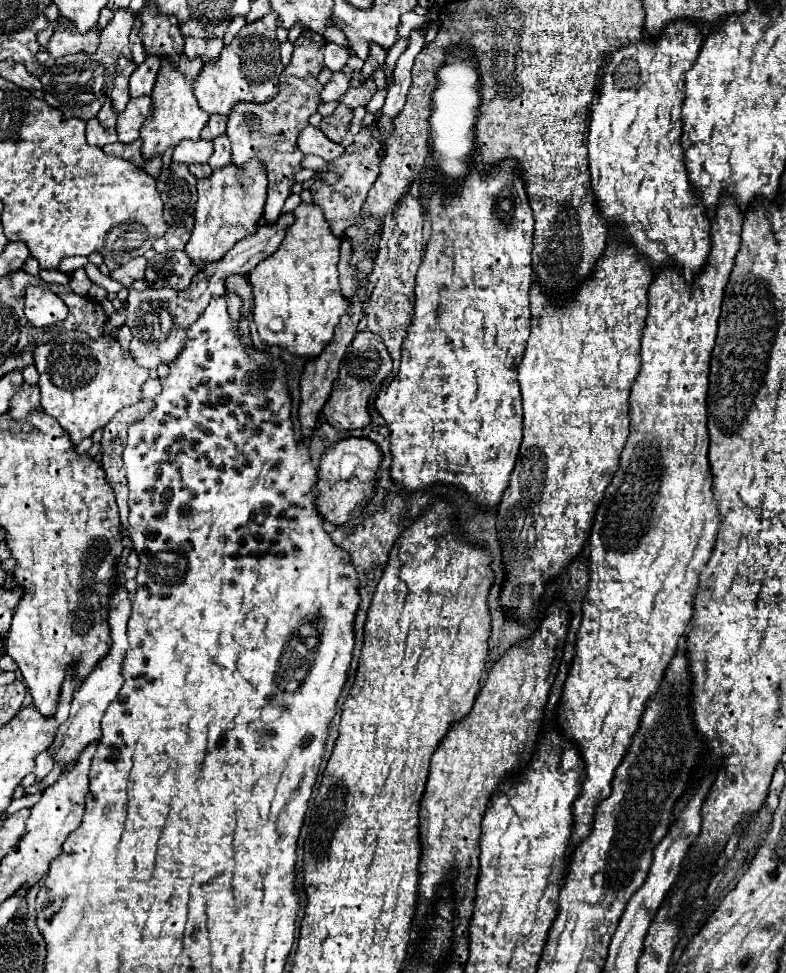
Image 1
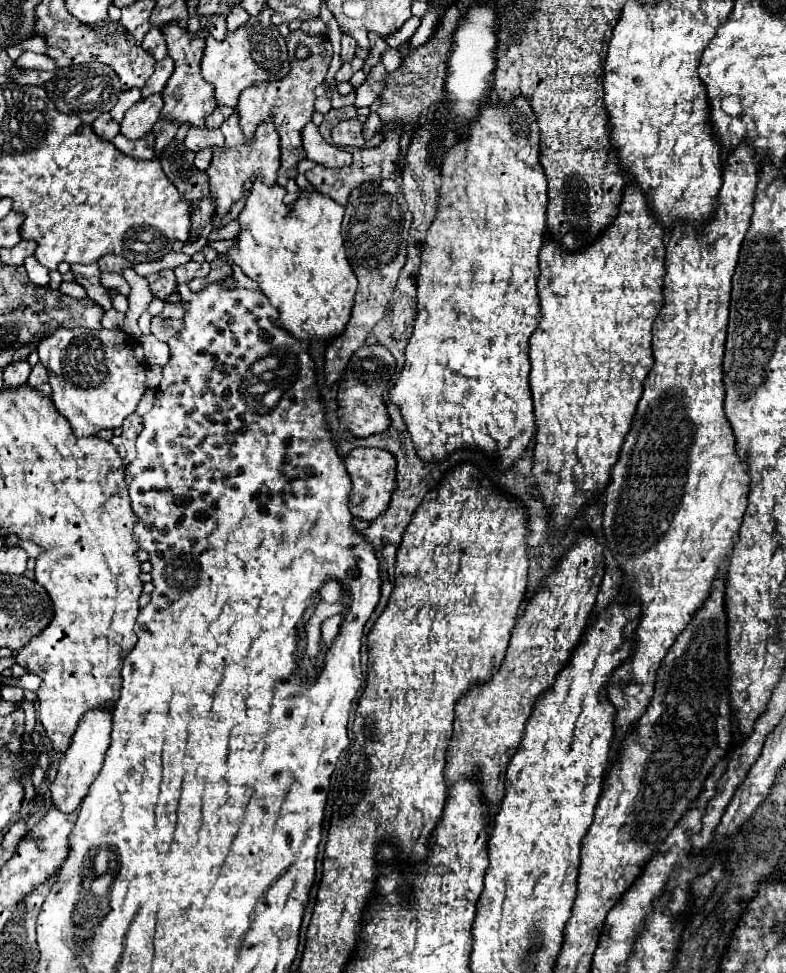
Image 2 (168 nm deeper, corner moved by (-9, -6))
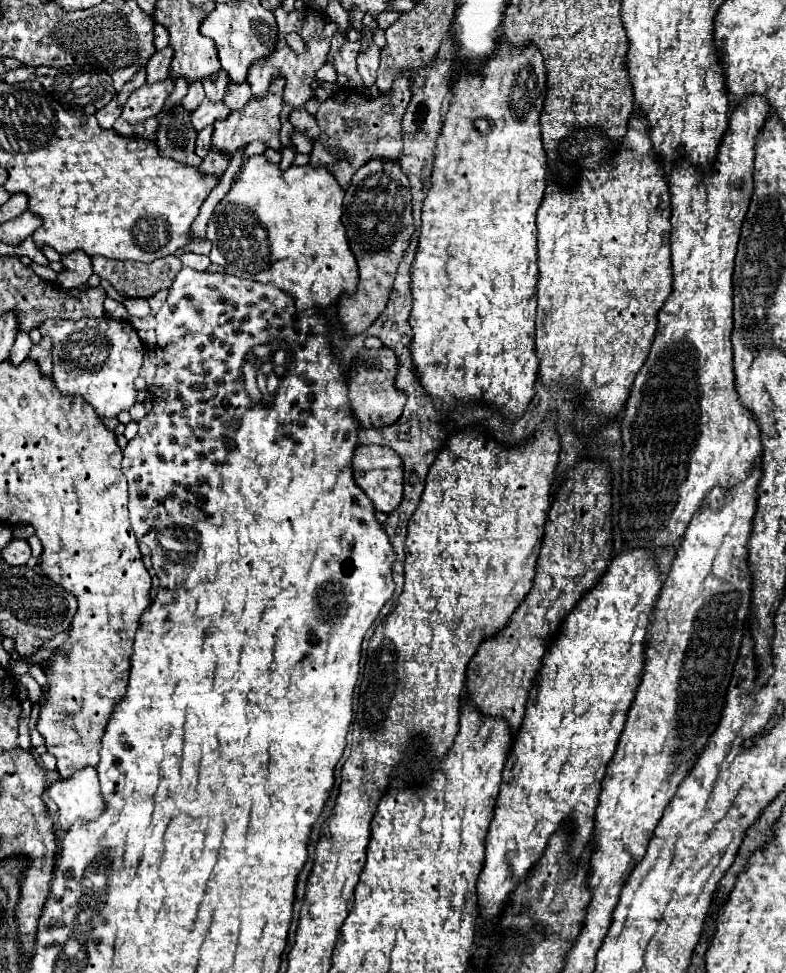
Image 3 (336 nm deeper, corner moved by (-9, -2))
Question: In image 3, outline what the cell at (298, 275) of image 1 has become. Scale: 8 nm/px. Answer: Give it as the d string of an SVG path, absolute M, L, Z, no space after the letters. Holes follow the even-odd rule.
M253 156L245 162L245 166L241 170L241 178L231 186L227 196L213 210L213 216L211 216L209 226L207 226L207 238L213 242L209 258L211 258L213 264L223 266L229 274L235 274L239 278L259 280L259 282L265 282L265 284L269 282L269 284L277 286L279 290L283 290L283 292L287 292L289 296L295 298L295 308L301 310L301 312L303 310L323 310L323 308L329 308L333 302L337 302L343 294L354 293L359 282L357 262L355 256L349 250L349 242L347 242L347 236L345 236L345 230L343 230L343 224L341 224L341 216L343 216L343 190L339 188L337 180L327 170L311 168L307 164L307 166L291 166L289 170L281 172L279 166L267 162L265 156Z

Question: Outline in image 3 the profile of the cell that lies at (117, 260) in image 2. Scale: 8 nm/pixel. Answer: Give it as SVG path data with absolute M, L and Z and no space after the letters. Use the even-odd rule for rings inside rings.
M181 250L151 264L131 262L131 260L123 262L123 260L95 256L93 272L109 280L123 298L149 298L157 290L171 286L175 274L179 274L179 270L183 268L179 258L181 258Z

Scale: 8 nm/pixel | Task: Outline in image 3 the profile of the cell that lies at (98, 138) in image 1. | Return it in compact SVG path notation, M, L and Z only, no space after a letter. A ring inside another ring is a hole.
M111 100L107 106L103 106L101 110L95 112L95 118L97 118L97 122L99 122L101 128L111 128L113 122L115 122L119 116L121 116L121 108L117 106L115 100Z

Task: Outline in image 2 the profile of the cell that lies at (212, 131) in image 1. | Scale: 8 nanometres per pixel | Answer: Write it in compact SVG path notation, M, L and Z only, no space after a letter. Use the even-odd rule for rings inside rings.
M215 106L215 110L209 114L205 126L207 126L207 128L219 128L221 122L223 122L225 118L229 118L231 112L233 112L233 110L229 110L229 108L225 108L225 106Z

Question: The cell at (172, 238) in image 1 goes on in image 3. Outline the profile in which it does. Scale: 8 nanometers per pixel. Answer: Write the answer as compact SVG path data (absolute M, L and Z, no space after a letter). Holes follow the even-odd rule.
M209 152L207 158L203 160L203 166L199 166L199 170L201 170L203 174L211 174L211 176L221 178L223 172L227 170L227 164L229 164L229 158L225 158L225 154Z

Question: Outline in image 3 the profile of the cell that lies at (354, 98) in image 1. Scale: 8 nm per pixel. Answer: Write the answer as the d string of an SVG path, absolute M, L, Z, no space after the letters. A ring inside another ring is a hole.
M371 44L365 52L357 56L357 72L361 74L365 88L371 88L375 84L377 70L379 70L379 48Z

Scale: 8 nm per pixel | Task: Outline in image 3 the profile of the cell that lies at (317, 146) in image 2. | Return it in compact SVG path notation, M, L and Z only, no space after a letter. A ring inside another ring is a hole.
M295 110L295 112L291 112L289 122L293 124L295 132L307 136L309 140L315 140L319 136L319 126L315 122L315 116L311 116L307 110Z

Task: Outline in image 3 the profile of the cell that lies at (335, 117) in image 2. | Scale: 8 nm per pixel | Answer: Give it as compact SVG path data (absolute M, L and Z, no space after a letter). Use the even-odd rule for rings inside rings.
M405 74L397 76L391 88L391 94L379 96L379 98L363 98L355 90L337 90L331 98L327 98L319 112L315 114L317 124L321 128L321 136L315 140L315 148L309 158L309 166L313 168L325 168L329 170L339 186L347 190L351 176L369 160L389 160L397 162L399 154L403 150L403 136L401 136L401 120L407 110L411 92L409 92L409 78ZM329 146L337 146L349 154L347 160L335 158L327 152Z

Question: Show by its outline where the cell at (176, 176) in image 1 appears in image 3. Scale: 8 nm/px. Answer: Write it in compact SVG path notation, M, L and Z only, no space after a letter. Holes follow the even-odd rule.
M177 106L169 116L165 116L157 130L157 148L165 158L187 166L201 166L201 158L195 154L197 132L191 126L191 116Z

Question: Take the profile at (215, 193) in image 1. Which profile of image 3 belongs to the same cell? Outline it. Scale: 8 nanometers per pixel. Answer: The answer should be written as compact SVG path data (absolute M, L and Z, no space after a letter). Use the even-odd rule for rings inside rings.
M275 80L269 88L269 94L263 100L251 98L249 104L241 112L229 114L225 120L217 120L213 124L215 130L213 130L213 138L211 138L211 150L227 154L229 158L233 158L241 148L245 148L251 142L263 142L267 148L279 150L281 148L279 114L283 108L283 86L285 86L285 80Z

